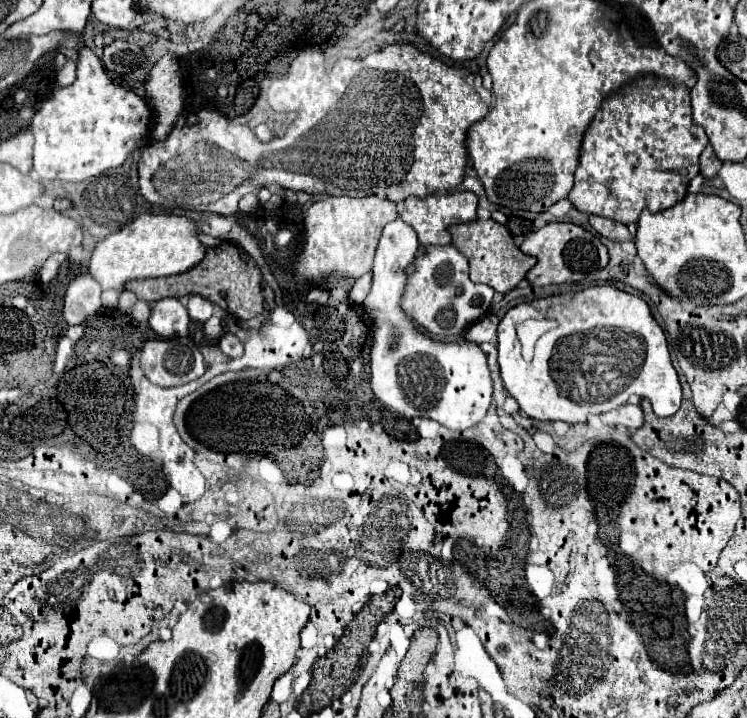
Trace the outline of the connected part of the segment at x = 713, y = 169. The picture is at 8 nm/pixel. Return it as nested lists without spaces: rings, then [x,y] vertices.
[[[707,145],[705,151],[701,153],[701,175],[705,179],[713,179],[713,177],[717,177],[719,169],[721,169],[721,161],[715,157],[713,147]]]

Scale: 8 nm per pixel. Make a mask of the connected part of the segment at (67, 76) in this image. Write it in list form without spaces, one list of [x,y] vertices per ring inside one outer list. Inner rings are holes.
[[[67,59],[67,63],[57,73],[57,83],[59,83],[59,87],[67,87],[73,81],[75,81],[75,63],[71,59]]]

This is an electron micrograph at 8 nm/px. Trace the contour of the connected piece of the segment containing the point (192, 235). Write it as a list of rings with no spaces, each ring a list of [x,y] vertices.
[[[143,213],[135,217],[131,223],[127,223],[121,231],[101,239],[95,245],[95,251],[89,259],[89,273],[99,281],[103,289],[117,289],[123,291],[125,281],[129,279],[143,279],[143,277],[169,277],[169,275],[179,275],[195,267],[201,259],[205,257],[205,245],[199,239],[199,229],[193,219],[181,217],[181,215],[167,215],[167,213]]]

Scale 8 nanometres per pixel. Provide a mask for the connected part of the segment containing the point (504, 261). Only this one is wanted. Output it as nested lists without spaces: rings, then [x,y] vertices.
[[[477,219],[471,223],[459,223],[451,227],[453,245],[469,259],[471,279],[475,283],[485,283],[493,287],[497,293],[507,293],[515,289],[527,275],[527,271],[537,263],[535,257],[525,255],[513,241],[513,235],[505,225],[499,225],[493,219]]]

